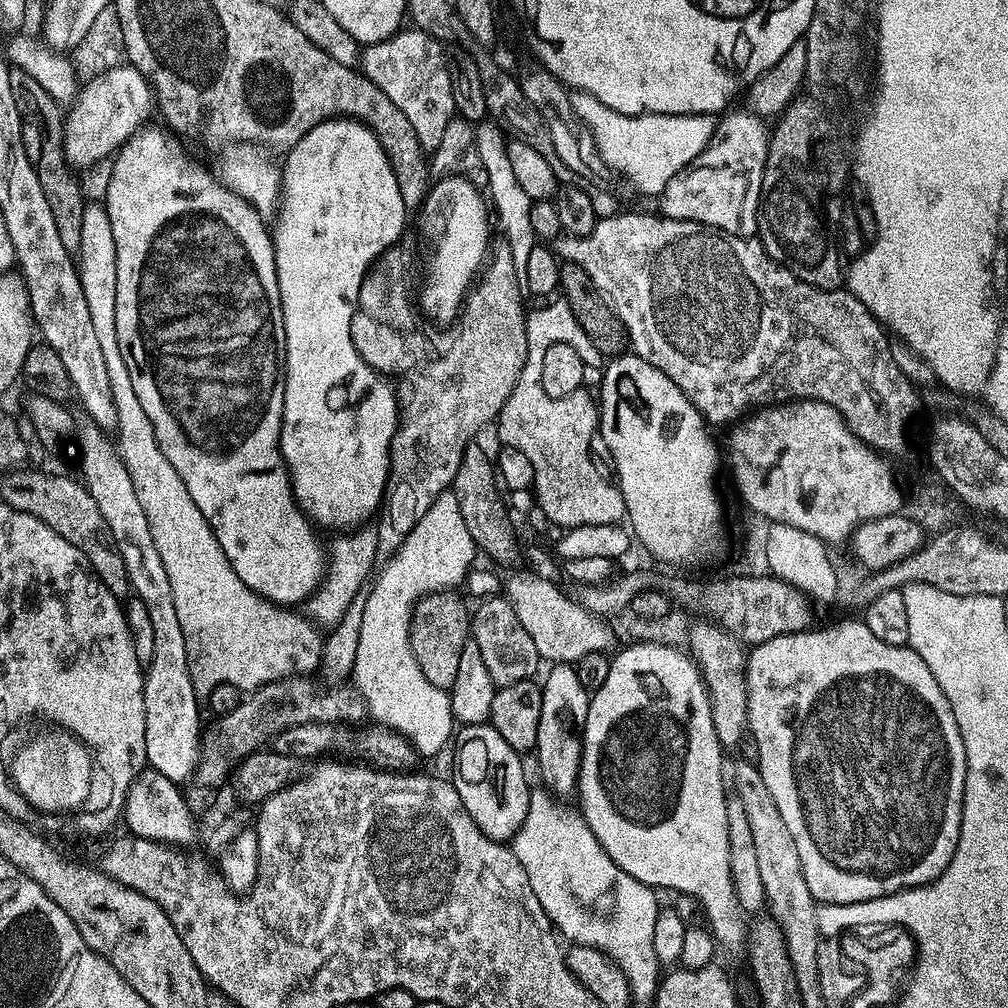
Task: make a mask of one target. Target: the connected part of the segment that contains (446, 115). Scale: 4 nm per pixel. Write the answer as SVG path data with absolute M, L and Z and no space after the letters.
M409 27L377 44L369 44L363 49L361 57L362 75L402 114L406 114L410 126L414 126L414 134L418 134L418 142L426 150L434 150L438 142L442 142L446 126L457 115L454 94L452 93L452 73L449 61L444 60L445 45L430 35L421 32L416 27Z

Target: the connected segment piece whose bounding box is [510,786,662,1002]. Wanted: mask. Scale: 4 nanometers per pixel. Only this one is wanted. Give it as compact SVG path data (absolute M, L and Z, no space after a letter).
M536 786L529 791L528 794L528 809L526 810L526 818L522 822L522 826L516 831L515 836L510 841L512 853L518 858L518 862L522 866L522 870L526 870L526 878L530 878L530 890L534 890L534 894L538 898L538 902L542 902L542 910L546 910L546 914L552 920L553 929L565 941L572 944L585 944L591 948L602 950L608 955L613 962L620 967L622 972L626 974L626 978L630 982L633 997L637 1001L651 1001L656 995L656 988L660 985L662 979L662 966L658 962L658 958L654 954L654 918L660 913L661 905L656 904L657 893L649 888L647 884L638 882L638 878L634 878L630 874L626 874L626 870L622 870L614 862L614 858L610 858L610 854L606 854L606 850L602 846L602 842L598 842L598 838L594 838L594 830L590 830L590 826L584 821L583 815L574 812L566 812L562 808L558 808L556 803L543 787Z

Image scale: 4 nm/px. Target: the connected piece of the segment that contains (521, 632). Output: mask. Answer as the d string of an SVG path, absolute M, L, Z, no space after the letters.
M495 596L487 597L477 610L473 611L470 622L470 634L481 651L482 662L489 671L491 681L497 688L512 686L516 682L533 679L541 658L535 649L534 642L531 641L530 634L522 627L522 622L514 613L514 608L510 606L507 597Z

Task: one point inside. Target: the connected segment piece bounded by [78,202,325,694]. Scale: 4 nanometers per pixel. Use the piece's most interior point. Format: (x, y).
(243, 639)

